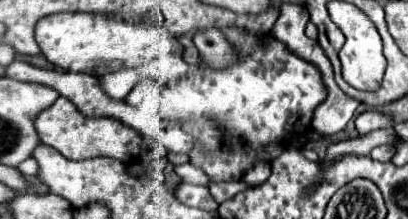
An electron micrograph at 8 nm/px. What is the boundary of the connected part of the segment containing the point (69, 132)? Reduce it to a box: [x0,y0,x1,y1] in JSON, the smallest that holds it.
[37,97,141,161]

